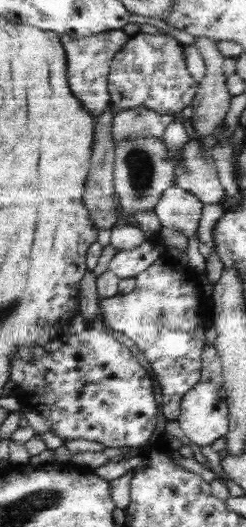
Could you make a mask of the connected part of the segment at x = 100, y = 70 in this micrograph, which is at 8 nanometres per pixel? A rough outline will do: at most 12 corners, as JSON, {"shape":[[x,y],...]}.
{"shape":[[123,30],[59,35],[67,86],[98,117],[111,105],[108,75],[129,41]]}

